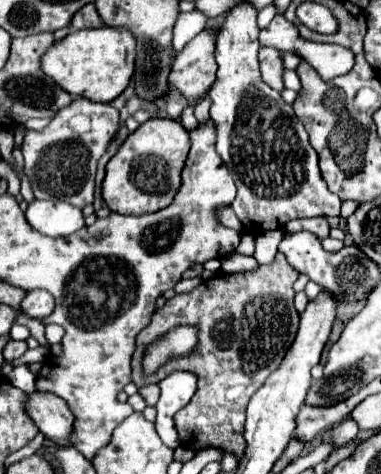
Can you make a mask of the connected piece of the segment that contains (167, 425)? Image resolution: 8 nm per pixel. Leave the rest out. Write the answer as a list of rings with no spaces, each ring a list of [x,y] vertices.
[[[174,371],[160,381],[160,389],[162,389],[162,395],[156,403],[156,411],[158,411],[156,431],[168,447],[176,449],[178,435],[174,431],[172,415],[176,415],[182,407],[186,407],[188,399],[194,395],[196,375],[190,371]]]

